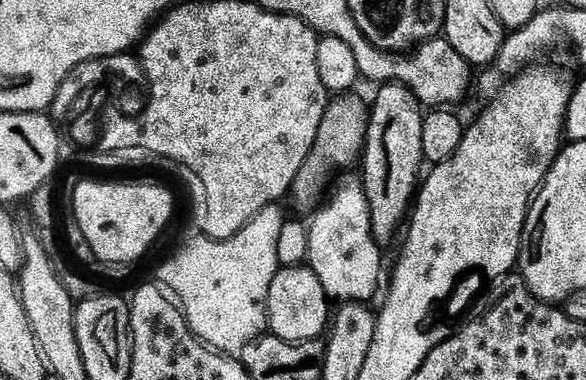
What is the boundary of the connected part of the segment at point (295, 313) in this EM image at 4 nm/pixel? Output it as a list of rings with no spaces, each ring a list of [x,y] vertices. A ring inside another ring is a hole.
[[[309,265],[279,266],[272,277],[272,285],[268,285],[266,298],[266,326],[269,334],[284,341],[317,339],[327,330],[331,314],[332,307],[324,293],[324,285],[320,285]]]

